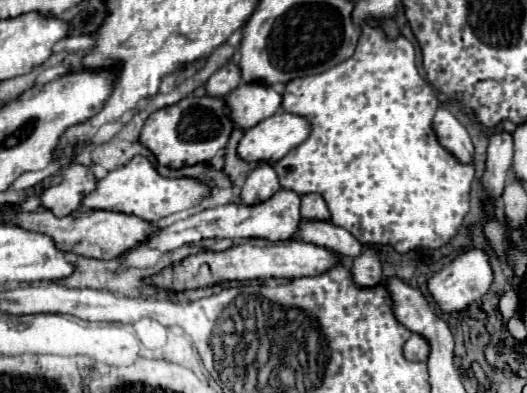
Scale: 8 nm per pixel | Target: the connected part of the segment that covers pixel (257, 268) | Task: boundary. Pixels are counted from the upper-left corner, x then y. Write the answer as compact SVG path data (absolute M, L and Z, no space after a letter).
M250 239L244 245L234 245L226 251L214 253L204 251L198 255L186 257L182 263L176 263L168 269L164 269L160 275L152 277L150 281L160 287L168 289L194 289L212 285L218 281L246 281L246 279L270 279L270 277L306 277L306 275L320 275L328 271L328 267L334 267L340 263L340 255L318 247L314 243L304 243L300 239L288 239L288 241L268 241L268 239Z

